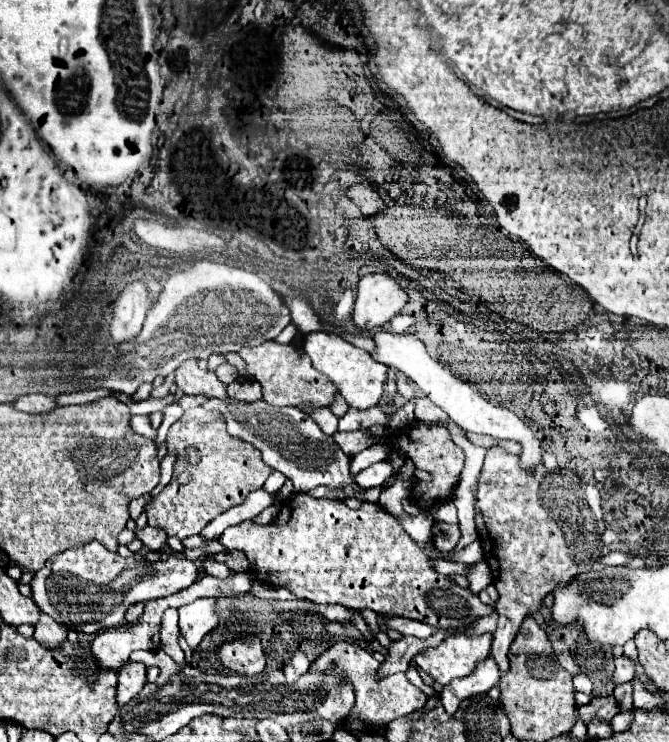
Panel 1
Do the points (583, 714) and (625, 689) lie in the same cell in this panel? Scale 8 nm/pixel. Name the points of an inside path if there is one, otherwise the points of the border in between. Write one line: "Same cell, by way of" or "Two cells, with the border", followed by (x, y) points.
Two cells, with the border (613, 695), (616, 704), (618, 705), (619, 713)

